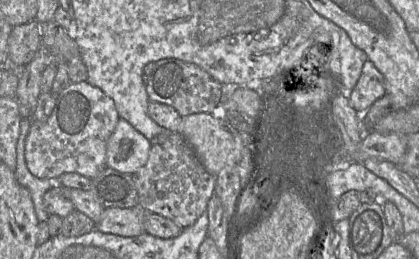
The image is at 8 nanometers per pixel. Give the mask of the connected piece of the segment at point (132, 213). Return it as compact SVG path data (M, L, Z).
M140 207L104 209L95 229L123 237L136 237L145 233L143 209Z

